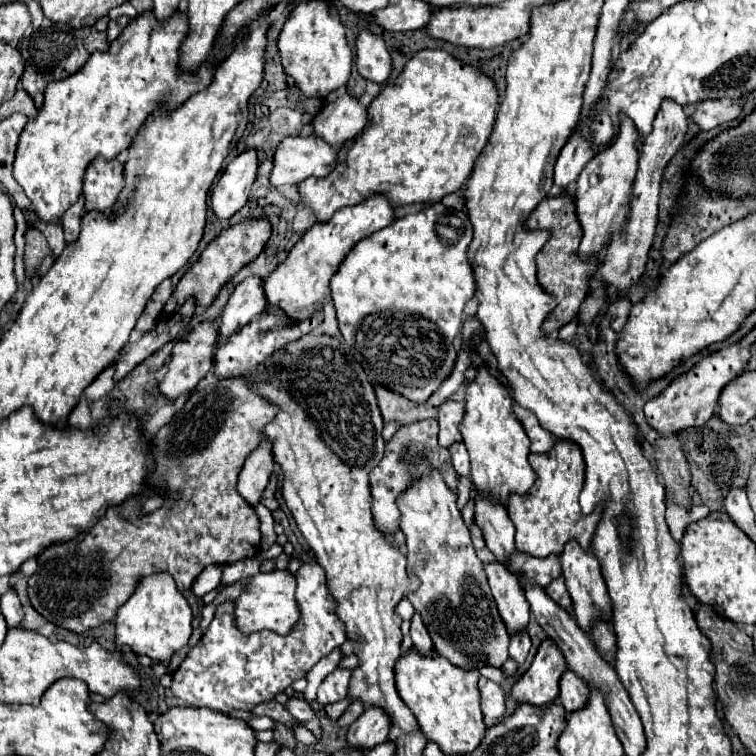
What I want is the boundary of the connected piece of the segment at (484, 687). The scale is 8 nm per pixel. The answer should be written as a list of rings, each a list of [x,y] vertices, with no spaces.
[[[485,677],[479,679],[479,691],[481,691],[481,705],[483,713],[491,719],[503,719],[505,715],[505,693],[503,689]]]

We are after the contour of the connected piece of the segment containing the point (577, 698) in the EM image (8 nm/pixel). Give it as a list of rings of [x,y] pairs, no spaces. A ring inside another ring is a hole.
[[[567,671],[561,679],[561,693],[559,701],[567,709],[567,713],[573,713],[573,709],[581,709],[585,701],[589,701],[589,685],[579,679],[573,671]]]

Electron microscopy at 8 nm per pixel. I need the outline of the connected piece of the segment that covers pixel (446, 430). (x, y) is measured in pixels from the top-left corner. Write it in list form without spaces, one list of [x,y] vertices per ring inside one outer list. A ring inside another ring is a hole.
[[[445,401],[443,405],[439,405],[439,415],[437,415],[437,421],[439,421],[439,443],[443,447],[449,447],[457,441],[461,441],[461,433],[459,433],[459,423],[463,419],[463,409],[465,405],[463,403],[457,403],[457,401]]]

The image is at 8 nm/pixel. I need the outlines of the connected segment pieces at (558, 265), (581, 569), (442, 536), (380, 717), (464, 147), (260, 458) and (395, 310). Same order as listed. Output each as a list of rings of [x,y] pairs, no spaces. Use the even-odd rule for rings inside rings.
[[[561,193],[561,195],[549,197],[549,201],[541,201],[541,205],[531,213],[527,227],[551,231],[551,239],[545,243],[545,247],[537,255],[537,279],[541,287],[557,299],[555,311],[547,317],[547,323],[543,323],[545,333],[555,333],[577,315],[577,309],[585,299],[585,293],[589,291],[589,277],[593,277],[599,265],[585,265],[585,261],[577,257],[577,249],[581,243],[581,225],[577,221],[577,213],[573,213],[571,195]]]
[[[571,541],[565,545],[565,551],[561,553],[561,569],[563,569],[563,577],[573,601],[573,611],[575,611],[575,621],[577,625],[589,633],[589,629],[593,627],[593,621],[611,621],[611,601],[607,595],[607,585],[603,581],[601,575],[601,567],[599,561],[591,555],[585,553],[577,541]]]
[[[431,471],[425,477],[419,477],[419,481],[411,483],[405,493],[397,497],[397,507],[401,513],[401,531],[405,533],[407,543],[407,559],[409,559],[409,573],[415,575],[421,585],[415,593],[409,593],[407,599],[415,607],[415,611],[421,615],[431,641],[433,649],[449,659],[453,665],[461,669],[481,669],[481,667],[501,667],[509,659],[509,635],[505,625],[501,623],[499,611],[495,607],[491,589],[487,585],[487,577],[483,571],[483,563],[475,557],[475,549],[471,545],[471,535],[467,525],[461,519],[461,511],[455,505],[457,495],[451,493],[451,489],[445,485],[441,473]]]
[[[371,707],[371,709],[363,711],[347,731],[347,749],[369,751],[369,749],[381,745],[383,741],[387,741],[389,727],[391,727],[391,723],[383,709]]]
[[[423,49],[413,55],[413,59],[405,65],[401,75],[379,93],[369,105],[369,117],[365,131],[361,131],[355,139],[347,141],[339,149],[339,165],[323,179],[309,177],[299,183],[301,205],[307,205],[315,211],[317,221],[325,223],[333,213],[347,205],[357,205],[365,201],[365,197],[373,193],[387,195],[393,207],[403,207],[411,203],[435,203],[445,195],[459,191],[469,171],[473,169],[473,161],[481,153],[491,135],[495,123],[499,95],[493,79],[485,75],[481,69],[475,69],[447,51],[441,49]]]
[[[261,443],[257,449],[251,451],[251,455],[247,457],[241,475],[239,475],[239,483],[237,483],[237,491],[239,495],[249,503],[249,505],[257,505],[261,499],[261,493],[267,487],[269,475],[273,471],[275,463],[273,463],[273,455],[271,455],[271,445],[269,443]]]
[[[441,203],[427,207],[423,211],[419,211],[417,215],[407,215],[401,219],[395,219],[389,227],[361,239],[361,243],[357,243],[351,253],[347,255],[347,259],[343,261],[343,265],[339,267],[339,271],[333,275],[331,279],[331,295],[333,295],[333,305],[337,311],[337,321],[339,321],[339,329],[341,335],[345,339],[345,343],[351,347],[353,357],[361,363],[363,371],[369,375],[369,379],[375,385],[381,385],[389,391],[395,391],[403,397],[407,397],[413,403],[423,403],[431,397],[431,393],[435,393],[439,389],[439,385],[451,375],[455,359],[457,359],[457,351],[453,341],[457,339],[457,335],[461,333],[461,323],[463,323],[463,307],[465,303],[475,295],[475,281],[473,281],[473,269],[467,261],[467,245],[473,239],[473,227],[469,223],[469,217],[463,211],[453,211],[449,207],[443,207]]]

